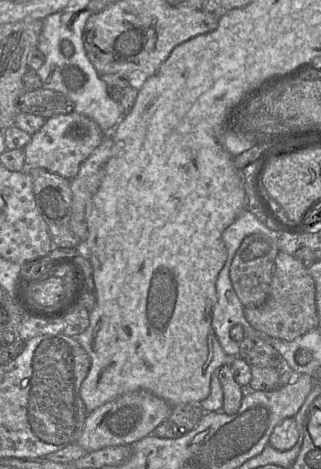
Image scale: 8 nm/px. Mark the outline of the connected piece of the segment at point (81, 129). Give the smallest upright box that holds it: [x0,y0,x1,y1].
[23,112,104,180]

